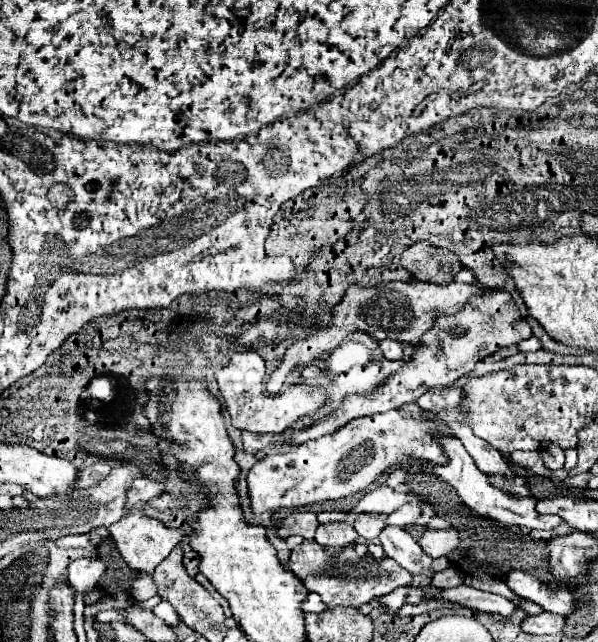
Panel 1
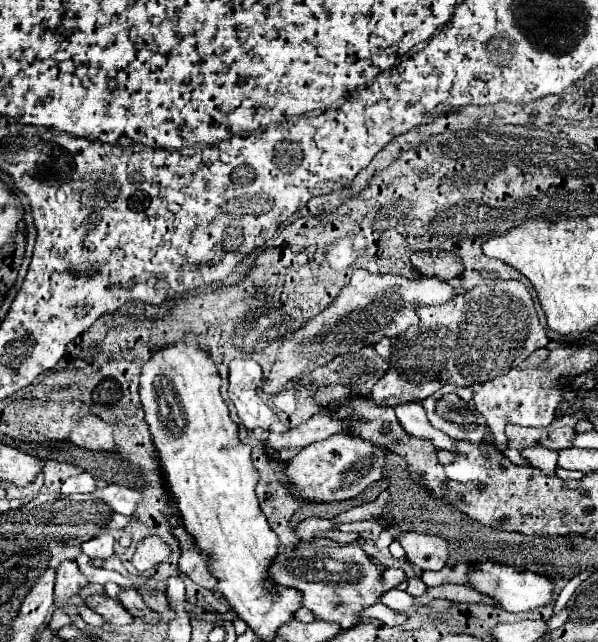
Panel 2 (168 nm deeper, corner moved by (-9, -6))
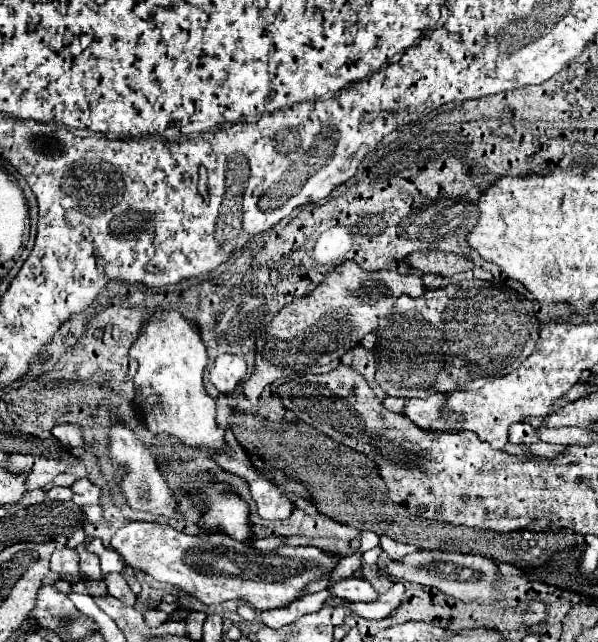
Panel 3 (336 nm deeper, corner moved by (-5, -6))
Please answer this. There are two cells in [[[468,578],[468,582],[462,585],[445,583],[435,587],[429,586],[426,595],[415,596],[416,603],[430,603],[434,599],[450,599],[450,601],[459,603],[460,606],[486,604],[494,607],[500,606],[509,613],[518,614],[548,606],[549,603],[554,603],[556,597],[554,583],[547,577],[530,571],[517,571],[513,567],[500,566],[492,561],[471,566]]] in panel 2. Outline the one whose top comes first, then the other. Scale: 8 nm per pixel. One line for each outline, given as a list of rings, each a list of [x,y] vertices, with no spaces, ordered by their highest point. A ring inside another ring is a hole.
[[[492,561],[471,566],[468,578],[467,586],[475,588],[479,593],[488,595],[497,601],[501,609],[513,614],[548,606],[549,603],[554,603],[556,597],[554,583],[547,577],[530,571],[517,571],[513,567],[500,566]]]
[[[442,584],[439,586],[429,586],[426,595],[416,595],[416,603],[430,603],[434,599],[450,599],[456,601],[460,606],[463,604],[486,604],[494,607],[500,606],[497,601],[479,593],[475,588],[467,584]]]

